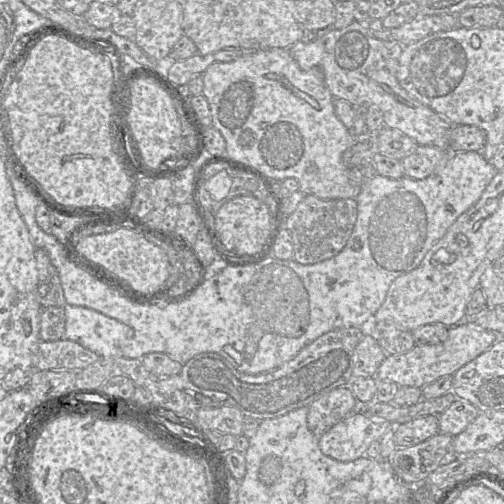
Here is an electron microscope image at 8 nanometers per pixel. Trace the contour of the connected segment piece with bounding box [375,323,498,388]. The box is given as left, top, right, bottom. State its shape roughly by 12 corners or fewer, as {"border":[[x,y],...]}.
{"border":[[466,323],[446,341],[387,355],[375,378],[423,388],[488,350],[498,337]]}

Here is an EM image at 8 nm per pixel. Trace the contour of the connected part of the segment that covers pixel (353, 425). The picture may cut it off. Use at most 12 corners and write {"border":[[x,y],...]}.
{"border":[[350,414],[318,437],[334,460],[364,456],[390,426]]}

